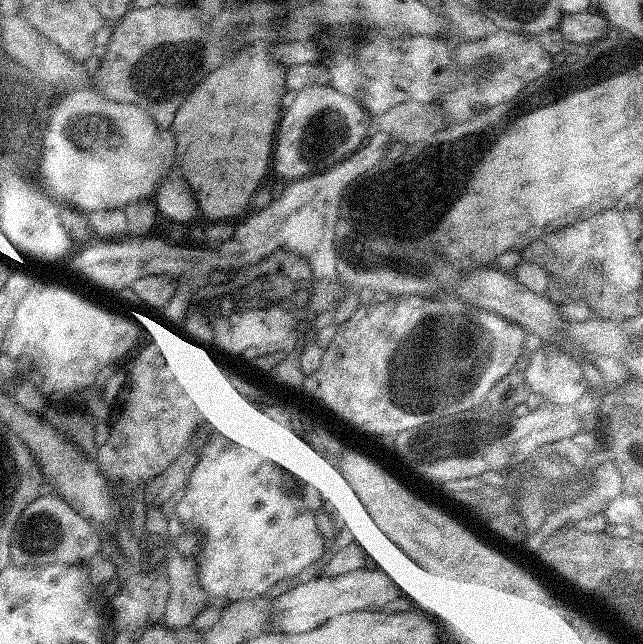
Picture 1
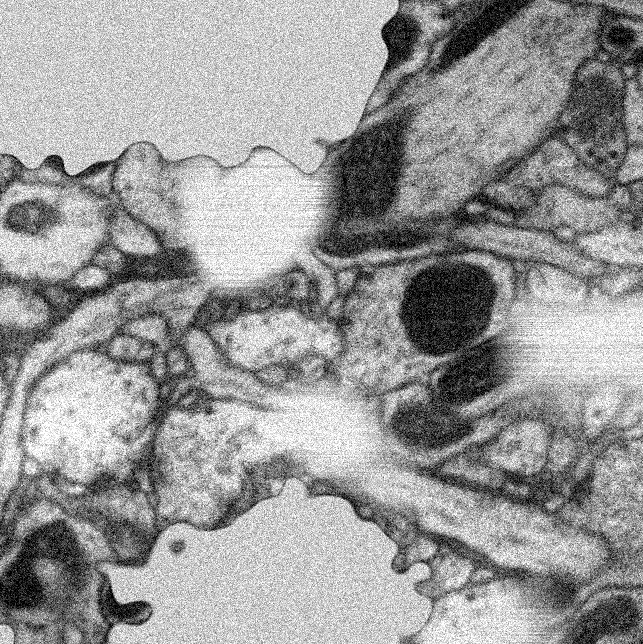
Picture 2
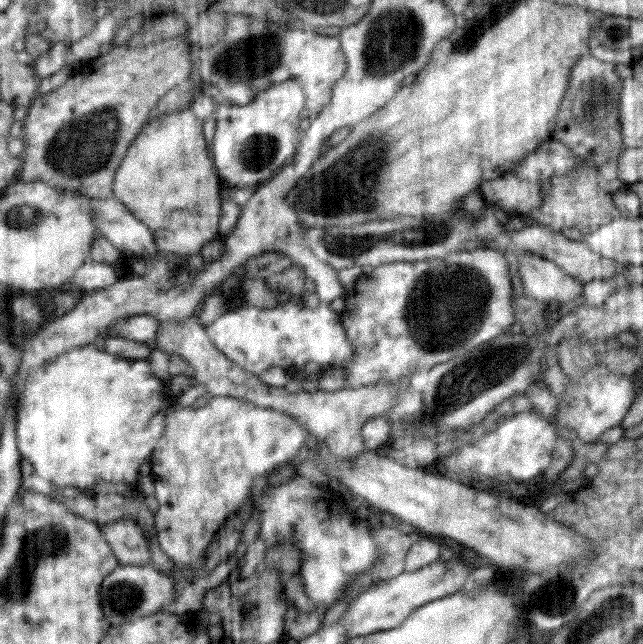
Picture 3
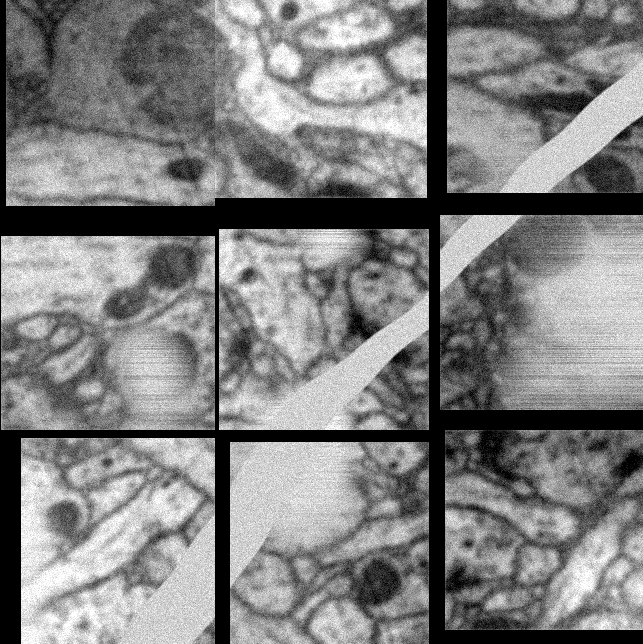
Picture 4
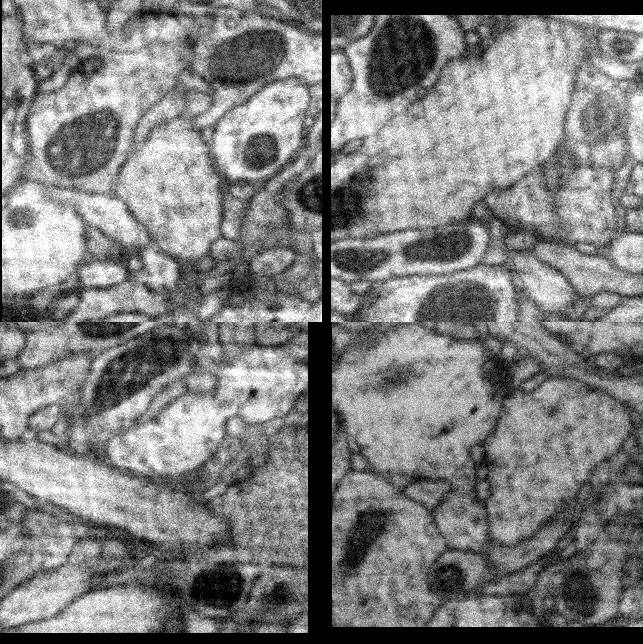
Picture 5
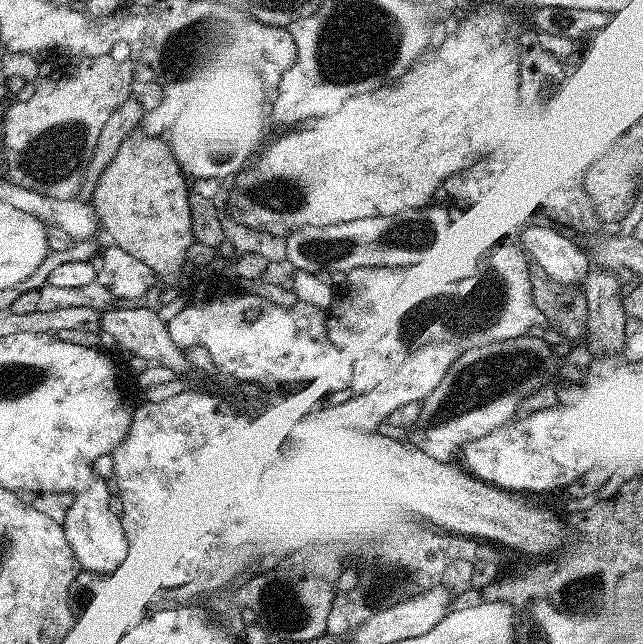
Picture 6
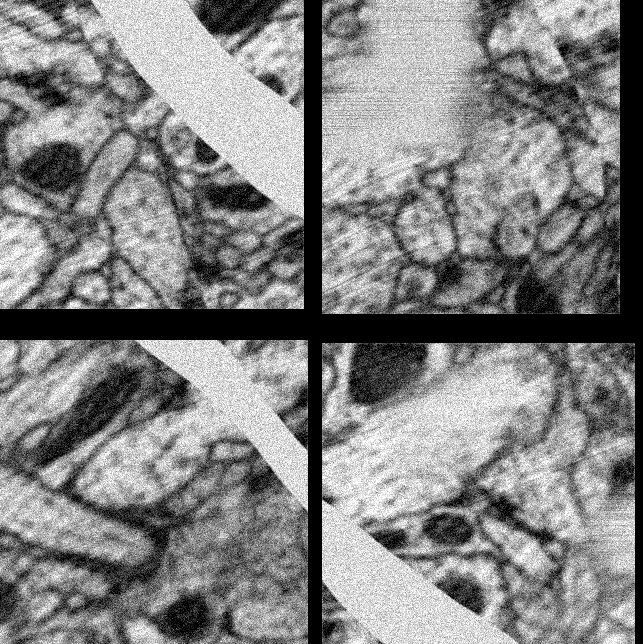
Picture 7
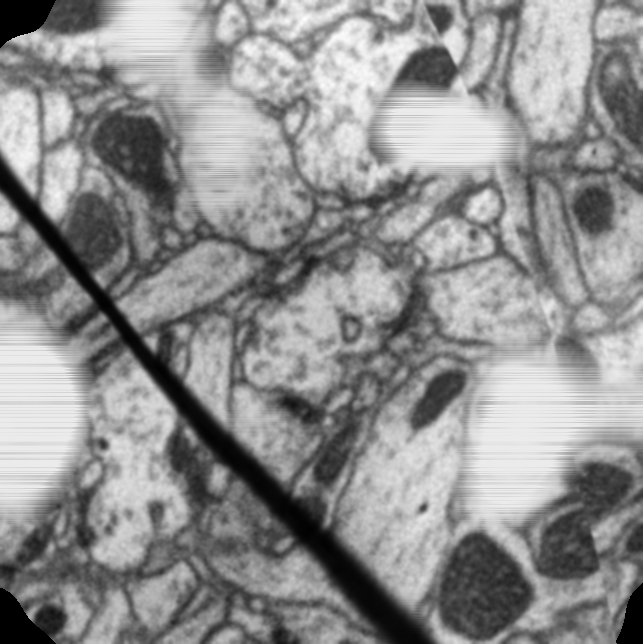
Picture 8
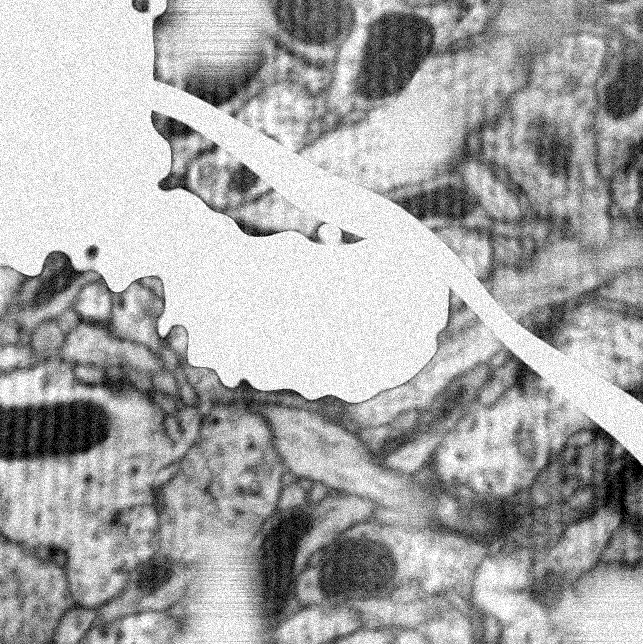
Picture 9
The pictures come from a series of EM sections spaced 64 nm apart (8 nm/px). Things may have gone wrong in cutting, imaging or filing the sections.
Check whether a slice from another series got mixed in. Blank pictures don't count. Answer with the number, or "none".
4

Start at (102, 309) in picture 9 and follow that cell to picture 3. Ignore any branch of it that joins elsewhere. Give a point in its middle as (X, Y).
(93, 275)

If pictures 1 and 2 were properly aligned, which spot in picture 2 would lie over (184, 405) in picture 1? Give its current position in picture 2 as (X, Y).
(220, 450)

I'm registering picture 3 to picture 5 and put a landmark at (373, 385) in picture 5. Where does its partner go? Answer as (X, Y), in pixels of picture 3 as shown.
(42, 403)

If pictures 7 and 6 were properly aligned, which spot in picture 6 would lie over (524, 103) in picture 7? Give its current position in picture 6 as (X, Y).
(204, 393)

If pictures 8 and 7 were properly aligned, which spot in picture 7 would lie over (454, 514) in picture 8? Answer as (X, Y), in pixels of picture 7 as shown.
(352, 425)

